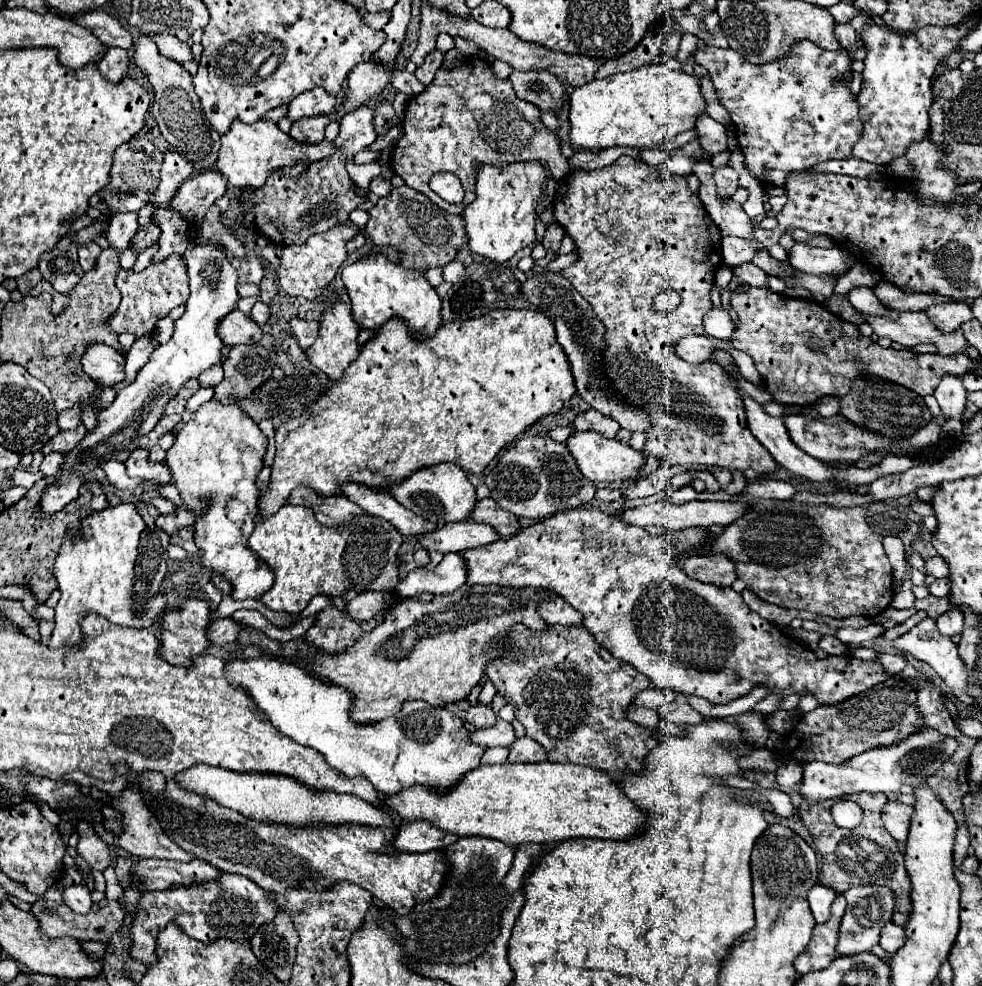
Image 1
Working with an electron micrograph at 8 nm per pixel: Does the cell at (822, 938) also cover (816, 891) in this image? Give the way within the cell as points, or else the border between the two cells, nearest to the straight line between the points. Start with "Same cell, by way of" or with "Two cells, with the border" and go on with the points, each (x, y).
Two cells, with the border (816, 923), (823, 923), (829, 919), (830, 909), (832, 903), (835, 901), (836, 895)

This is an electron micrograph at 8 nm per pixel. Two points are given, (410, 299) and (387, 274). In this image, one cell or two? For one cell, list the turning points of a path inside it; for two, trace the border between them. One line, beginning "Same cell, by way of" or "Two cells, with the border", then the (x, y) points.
Same cell, by way of (401, 287)

